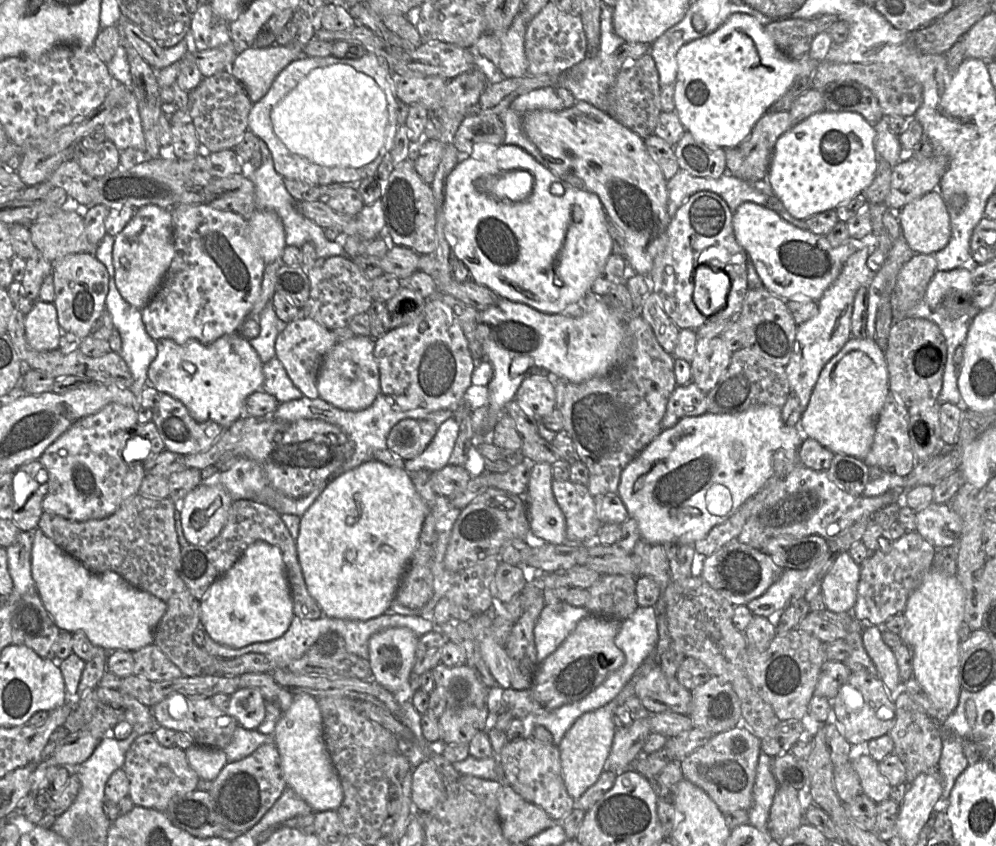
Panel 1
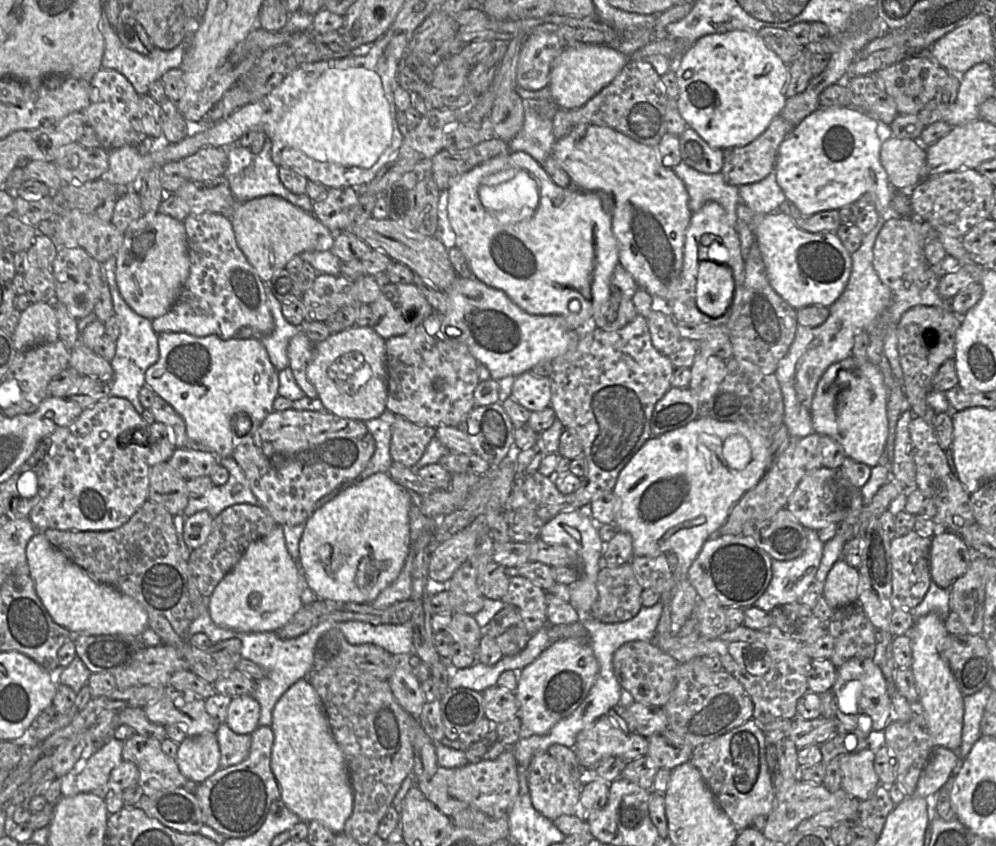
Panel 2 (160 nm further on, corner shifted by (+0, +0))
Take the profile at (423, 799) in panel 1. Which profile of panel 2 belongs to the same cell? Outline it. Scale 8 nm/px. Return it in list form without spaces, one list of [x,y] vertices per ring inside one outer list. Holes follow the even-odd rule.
[[[508,748],[495,760],[481,760],[458,768],[439,766],[429,781],[417,782],[416,786],[431,803],[450,818],[453,812],[468,806],[492,818],[508,816],[519,792],[517,760],[512,749]]]

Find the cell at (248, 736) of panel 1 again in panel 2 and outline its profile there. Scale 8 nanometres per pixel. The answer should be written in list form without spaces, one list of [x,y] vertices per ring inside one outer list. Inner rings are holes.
[[[226,723],[216,731],[220,749],[220,769],[237,765],[244,761],[250,752],[251,735],[237,734]]]

